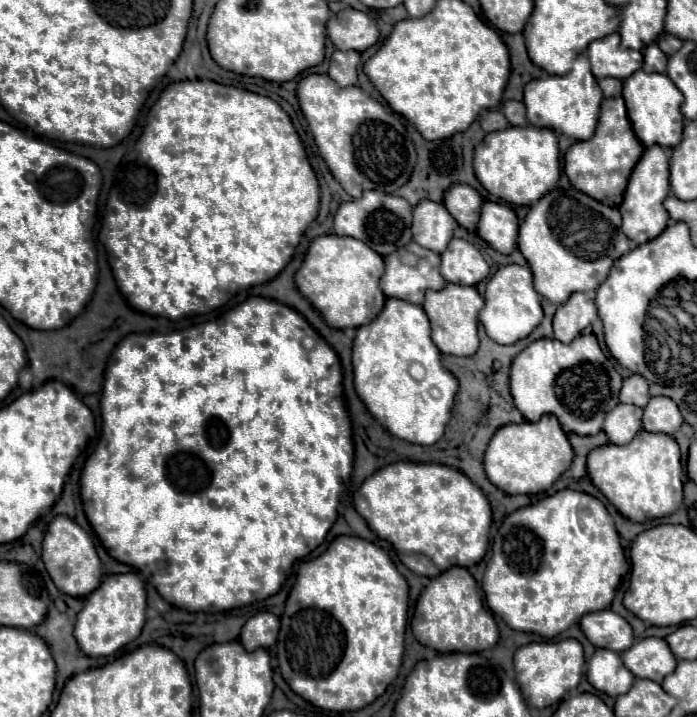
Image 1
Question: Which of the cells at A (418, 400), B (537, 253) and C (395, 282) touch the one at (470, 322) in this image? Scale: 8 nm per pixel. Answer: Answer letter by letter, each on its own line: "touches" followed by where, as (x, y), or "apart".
A: touches (430, 330)
B: apart
C: touches (433, 290)

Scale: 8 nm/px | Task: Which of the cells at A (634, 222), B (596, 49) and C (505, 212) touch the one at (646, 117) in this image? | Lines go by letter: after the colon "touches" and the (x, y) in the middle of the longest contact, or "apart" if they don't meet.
A: touches (656, 144)
B: touches (632, 74)
C: apart

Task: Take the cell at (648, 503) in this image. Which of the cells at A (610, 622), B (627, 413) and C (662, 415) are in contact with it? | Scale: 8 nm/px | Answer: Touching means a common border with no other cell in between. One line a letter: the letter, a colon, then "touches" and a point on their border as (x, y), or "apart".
A: apart
B: touches (624, 443)
C: touches (658, 432)

